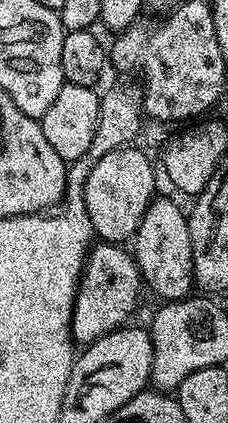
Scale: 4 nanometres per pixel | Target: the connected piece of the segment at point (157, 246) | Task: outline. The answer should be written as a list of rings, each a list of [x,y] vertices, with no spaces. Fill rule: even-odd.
[[[156,196],[137,227],[133,238],[134,245],[133,256],[143,277],[143,284],[160,297],[160,302],[184,301],[186,297],[192,296],[195,260],[184,206],[182,209],[181,206],[174,205],[169,198]]]

